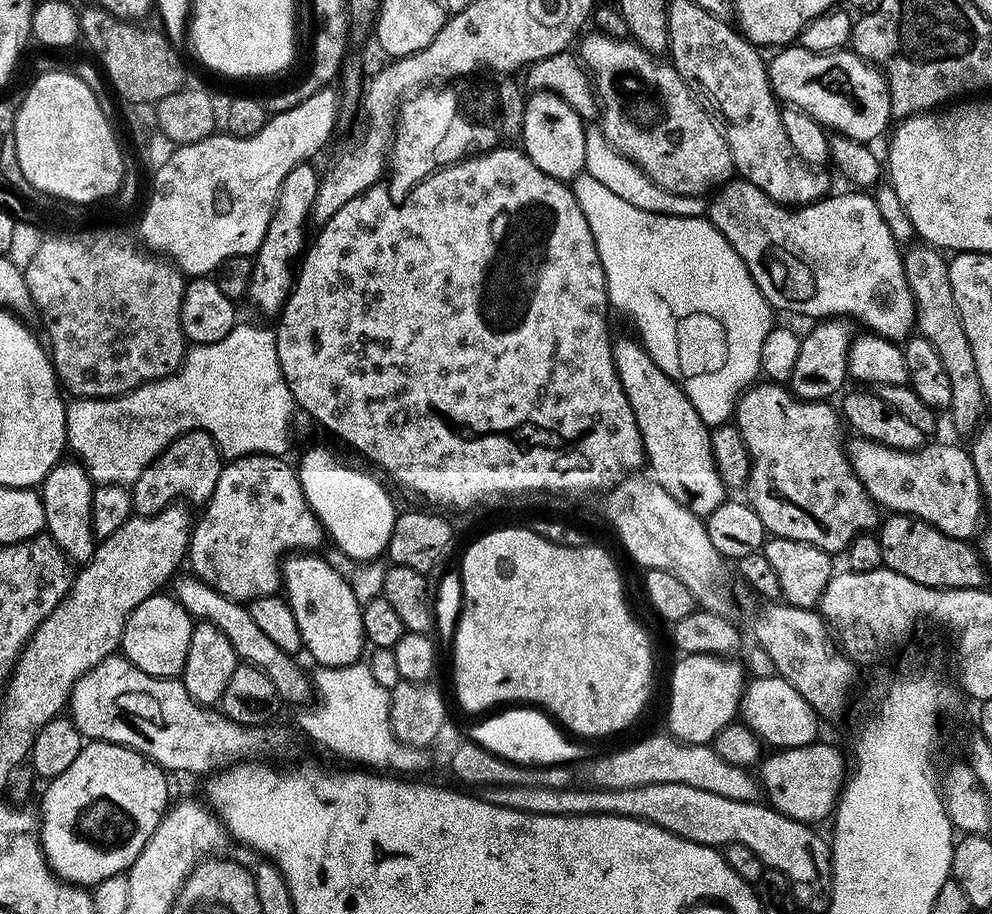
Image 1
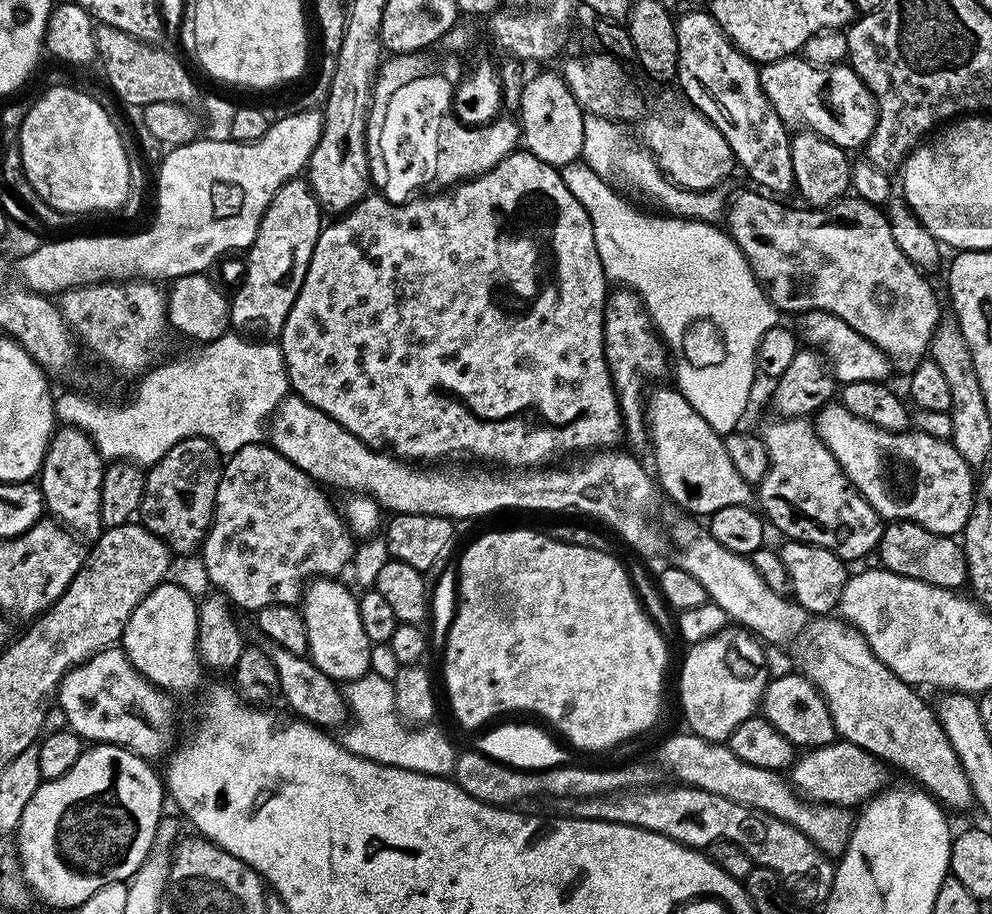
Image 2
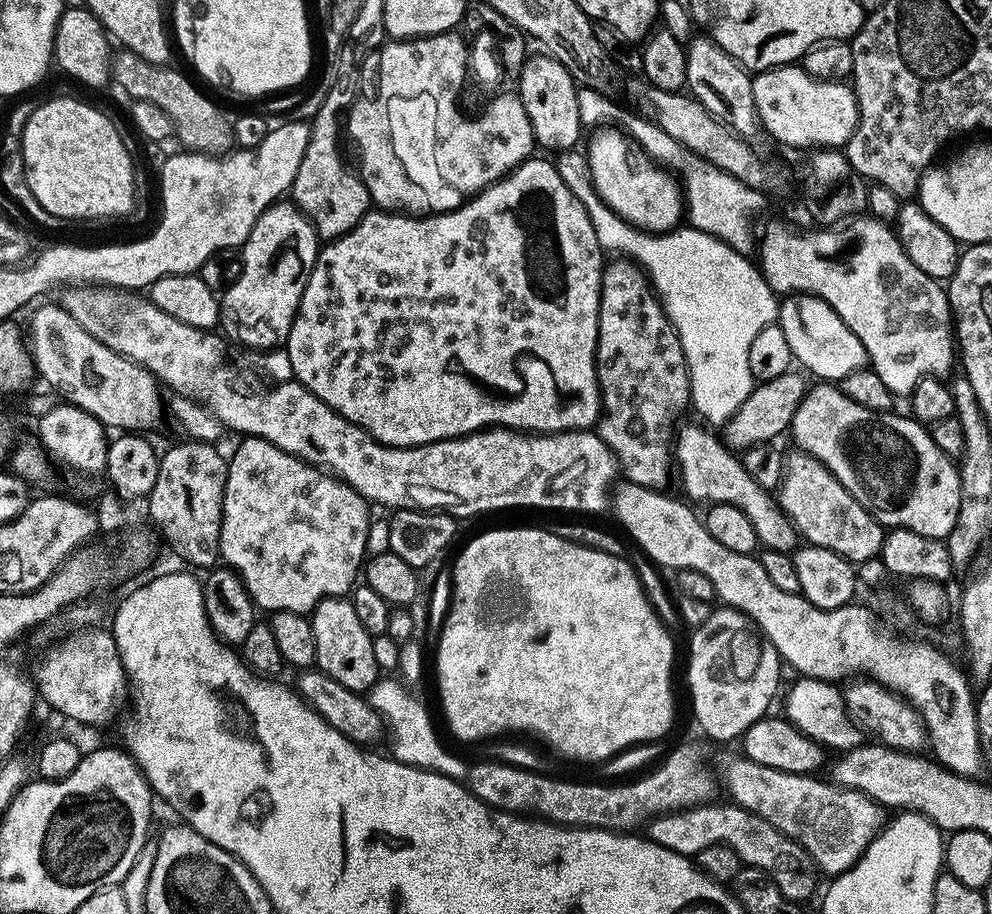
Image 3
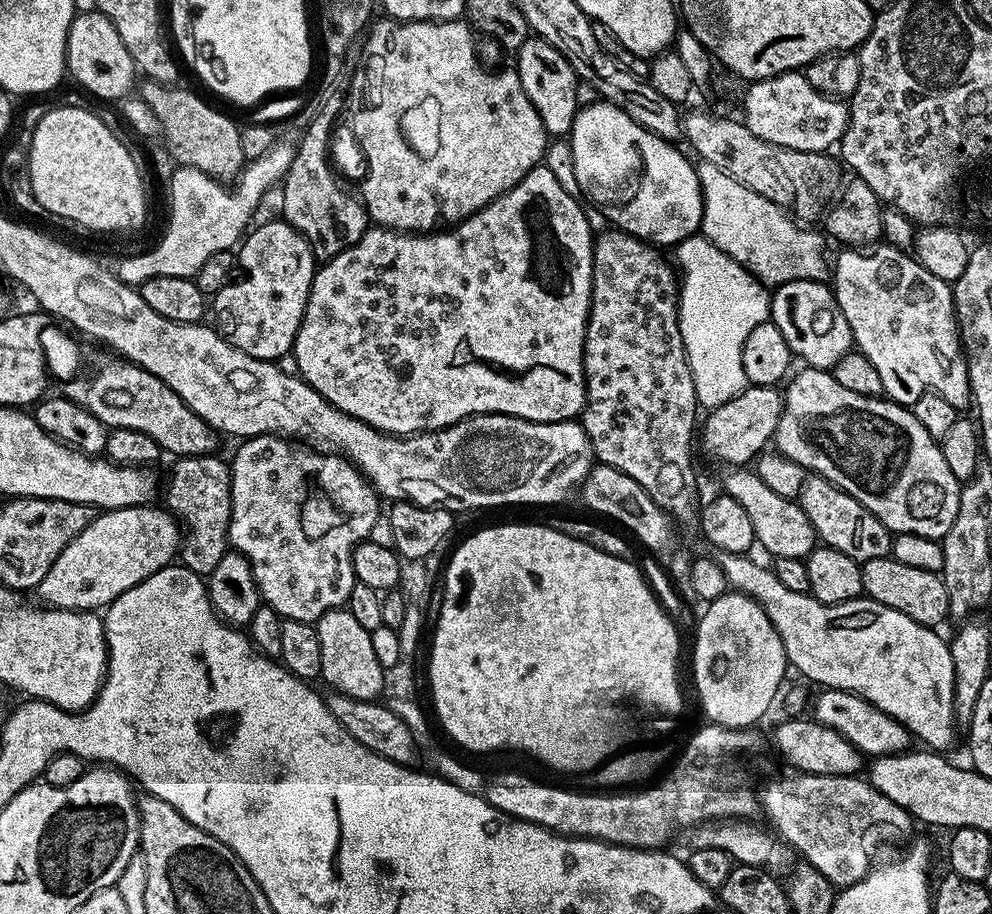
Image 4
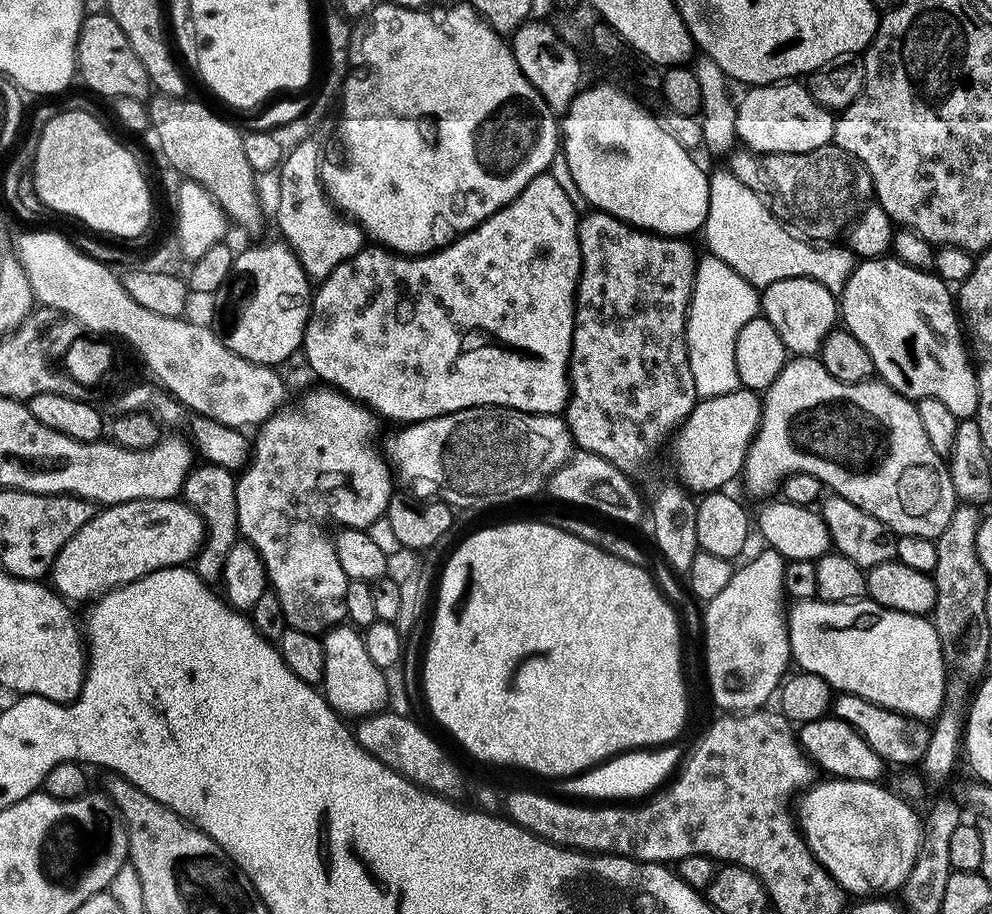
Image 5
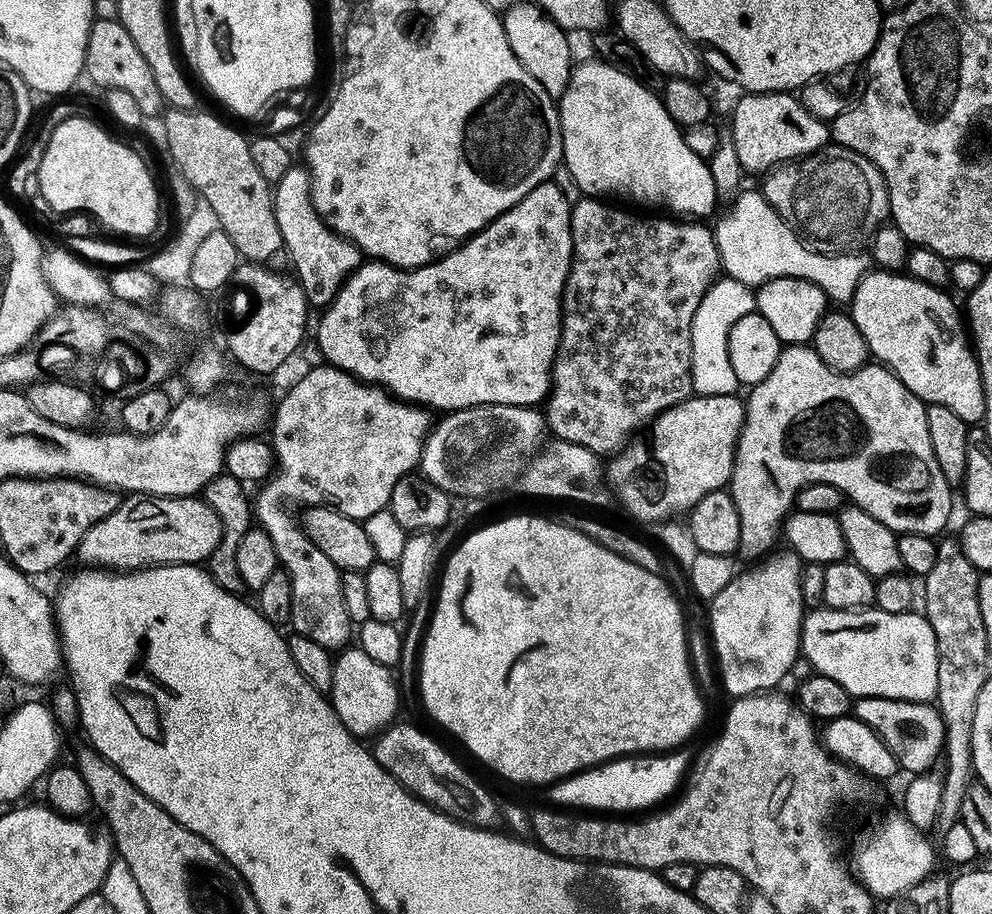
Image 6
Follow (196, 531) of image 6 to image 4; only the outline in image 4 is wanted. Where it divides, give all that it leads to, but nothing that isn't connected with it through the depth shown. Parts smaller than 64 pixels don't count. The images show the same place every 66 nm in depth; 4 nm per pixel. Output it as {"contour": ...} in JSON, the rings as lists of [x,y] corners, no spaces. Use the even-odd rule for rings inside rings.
{"contour":[[[139,504],[129,508],[109,508],[93,515],[92,521],[82,529],[72,541],[54,558],[54,566],[46,570],[46,578],[34,589],[45,605],[50,608],[65,608],[75,612],[90,612],[107,609],[116,600],[138,582],[158,574],[158,570],[169,567],[177,559],[182,543],[182,525],[167,507],[156,508],[152,504]]]}

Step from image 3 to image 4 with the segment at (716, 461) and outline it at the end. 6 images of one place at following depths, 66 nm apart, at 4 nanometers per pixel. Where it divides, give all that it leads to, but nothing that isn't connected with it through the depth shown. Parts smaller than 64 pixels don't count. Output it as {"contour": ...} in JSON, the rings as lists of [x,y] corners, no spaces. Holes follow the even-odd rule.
{"contour":[[[736,466],[729,472],[732,473],[725,478],[723,491],[730,498],[737,500],[742,510],[746,510],[750,523],[754,525],[756,544],[764,547],[770,557],[775,559],[804,560],[808,557],[812,549],[817,547],[818,541],[814,526],[810,518],[806,518],[806,514],[800,509],[799,503],[774,494],[774,490],[770,490],[770,486],[766,486],[766,482],[762,482],[762,478],[758,478],[754,470]]]}

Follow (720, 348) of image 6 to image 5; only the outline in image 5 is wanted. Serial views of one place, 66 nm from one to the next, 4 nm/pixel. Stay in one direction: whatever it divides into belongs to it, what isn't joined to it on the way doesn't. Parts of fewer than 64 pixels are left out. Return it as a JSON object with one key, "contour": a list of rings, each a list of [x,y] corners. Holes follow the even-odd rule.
{"contour":[[[711,254],[701,255],[696,265],[696,285],[692,288],[692,301],[688,304],[688,361],[690,374],[694,374],[694,386],[697,397],[721,396],[730,394],[741,387],[738,378],[738,366],[734,358],[734,350],[738,342],[738,334],[746,322],[761,315],[761,293],[744,276],[739,276],[726,262]]]}

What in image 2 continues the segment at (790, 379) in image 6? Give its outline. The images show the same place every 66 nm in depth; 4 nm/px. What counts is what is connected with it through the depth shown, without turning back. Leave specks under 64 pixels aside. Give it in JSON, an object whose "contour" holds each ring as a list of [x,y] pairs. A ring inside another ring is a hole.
{"contour":[[[829,402],[815,413],[814,431],[821,442],[834,454],[846,478],[870,502],[872,509],[885,521],[909,520],[926,526],[934,534],[959,537],[971,516],[974,495],[974,472],[952,443],[930,438],[924,432],[905,430],[889,432],[868,420],[850,414],[839,402]]]}

